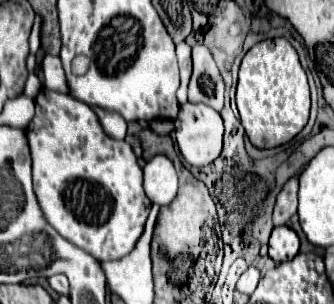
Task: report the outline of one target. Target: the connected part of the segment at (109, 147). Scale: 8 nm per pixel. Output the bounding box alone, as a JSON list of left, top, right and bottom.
[26,90,152,262]

